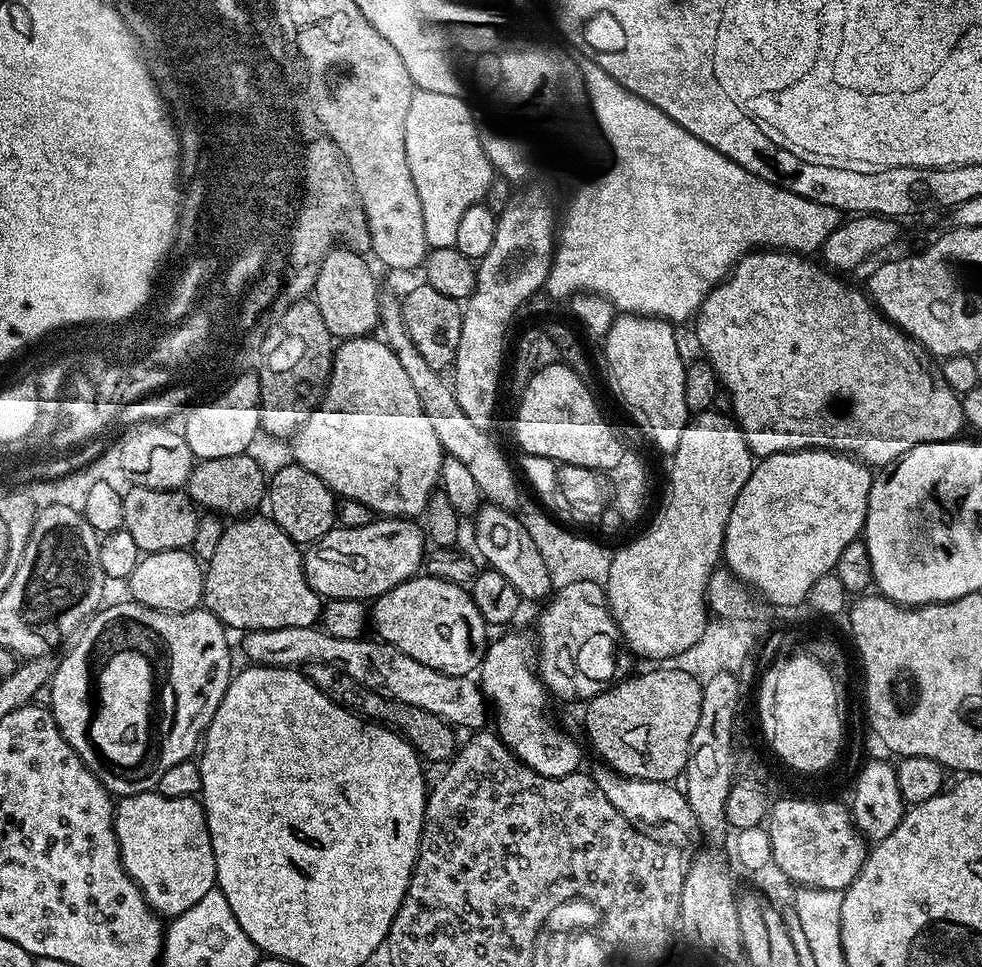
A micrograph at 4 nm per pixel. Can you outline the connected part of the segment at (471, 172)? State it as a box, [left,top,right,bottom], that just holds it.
[406,89,496,247]

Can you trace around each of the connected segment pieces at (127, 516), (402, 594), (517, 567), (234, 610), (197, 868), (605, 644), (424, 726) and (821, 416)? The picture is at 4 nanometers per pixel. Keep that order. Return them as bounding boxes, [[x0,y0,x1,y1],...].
[[122,487,198,553],[370,574,490,676],[474,502,554,601],[203,514,322,632],[114,790,217,918],[536,582,634,702],[306,664,458,762],[694,250,965,470]]

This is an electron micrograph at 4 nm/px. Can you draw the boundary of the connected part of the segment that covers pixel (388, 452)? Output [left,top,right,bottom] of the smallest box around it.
[290,335,446,518]

